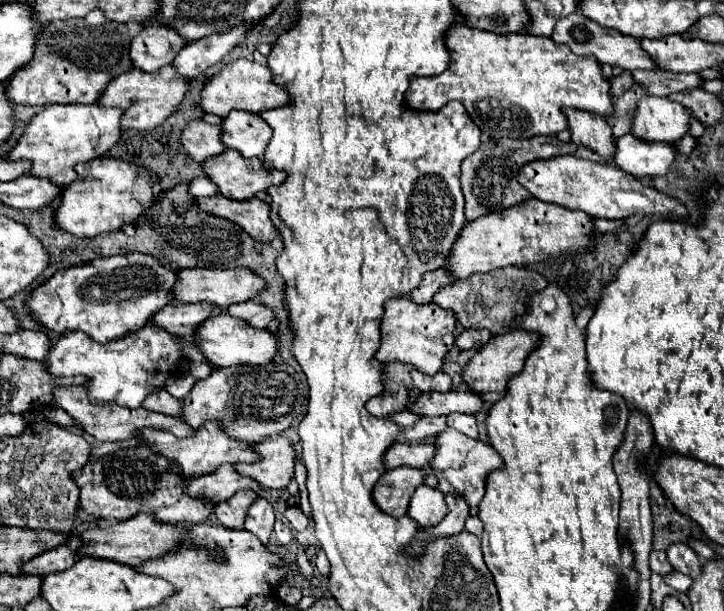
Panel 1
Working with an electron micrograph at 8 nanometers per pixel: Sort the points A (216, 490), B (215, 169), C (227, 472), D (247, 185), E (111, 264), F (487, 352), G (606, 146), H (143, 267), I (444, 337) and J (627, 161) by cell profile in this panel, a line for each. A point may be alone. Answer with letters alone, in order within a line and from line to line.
A C
B D
E H
F
G
I
J

